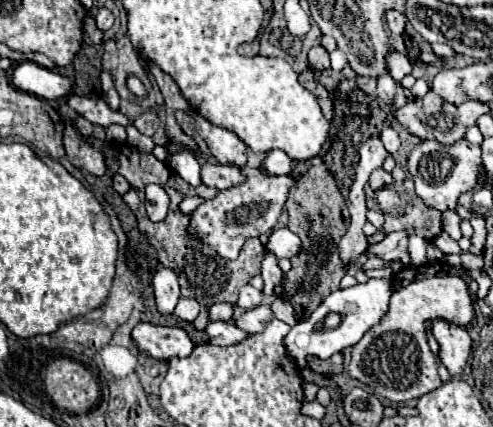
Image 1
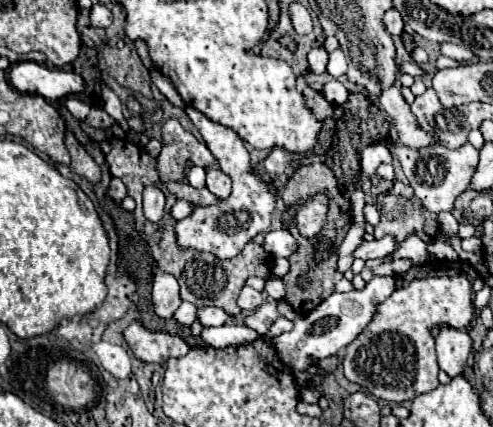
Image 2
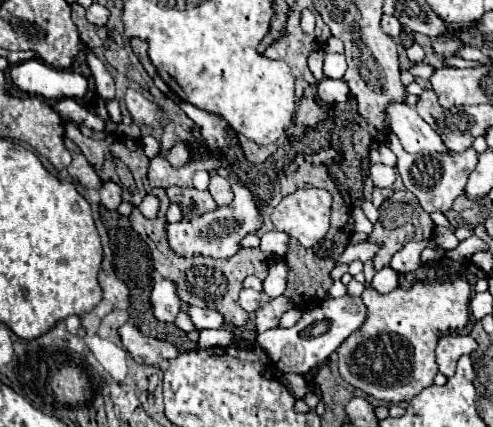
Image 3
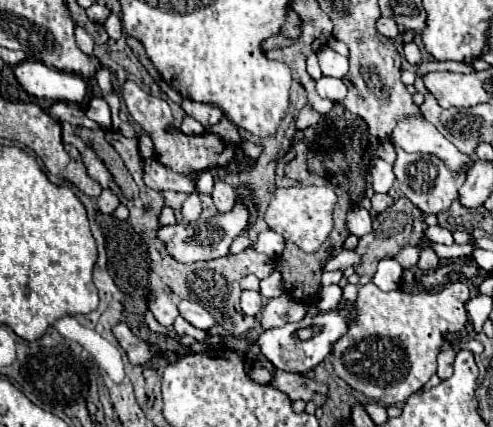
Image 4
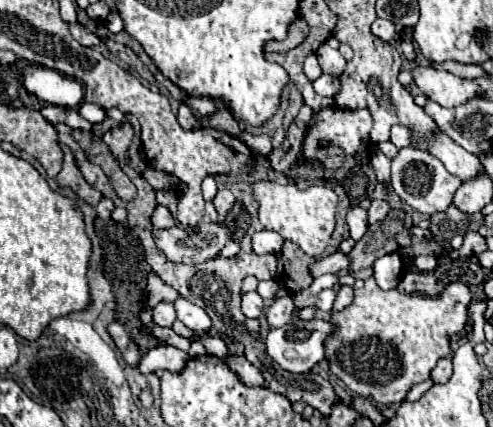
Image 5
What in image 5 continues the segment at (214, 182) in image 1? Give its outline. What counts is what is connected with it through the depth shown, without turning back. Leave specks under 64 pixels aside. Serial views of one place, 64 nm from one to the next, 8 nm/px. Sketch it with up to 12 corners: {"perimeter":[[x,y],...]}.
{"perimeter":[[220,186],[214,198],[220,220],[228,216],[234,206],[234,196]]}

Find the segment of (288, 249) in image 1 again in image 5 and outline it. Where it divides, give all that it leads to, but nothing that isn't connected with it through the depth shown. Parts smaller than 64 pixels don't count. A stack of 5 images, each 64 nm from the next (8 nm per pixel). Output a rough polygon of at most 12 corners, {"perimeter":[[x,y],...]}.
{"perimeter":[[278,232],[252,234],[256,254],[278,254],[284,238]]}

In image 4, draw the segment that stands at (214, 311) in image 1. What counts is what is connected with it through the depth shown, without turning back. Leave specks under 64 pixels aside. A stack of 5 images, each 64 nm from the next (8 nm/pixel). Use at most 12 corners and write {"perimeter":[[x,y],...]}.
{"perimeter":[[178,302],[178,312],[186,322],[200,330],[216,324],[200,304]]}

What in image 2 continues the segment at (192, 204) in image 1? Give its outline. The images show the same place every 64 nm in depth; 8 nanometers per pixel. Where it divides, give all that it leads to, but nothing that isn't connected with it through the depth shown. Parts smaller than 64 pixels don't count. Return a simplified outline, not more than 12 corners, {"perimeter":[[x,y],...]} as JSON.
{"perimeter":[[176,200],[170,208],[174,220],[186,218],[192,212],[192,204]]}

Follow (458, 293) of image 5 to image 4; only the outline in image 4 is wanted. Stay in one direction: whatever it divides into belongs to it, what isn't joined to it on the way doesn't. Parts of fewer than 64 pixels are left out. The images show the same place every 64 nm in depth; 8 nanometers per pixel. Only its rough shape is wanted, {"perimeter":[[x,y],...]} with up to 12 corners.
{"perimeter":[[468,286],[358,288],[334,372],[380,404],[436,374]]}

